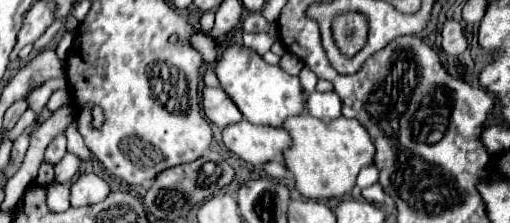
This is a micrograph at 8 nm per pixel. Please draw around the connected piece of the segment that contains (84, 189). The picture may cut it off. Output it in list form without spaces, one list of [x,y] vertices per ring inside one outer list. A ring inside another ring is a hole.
[[[95,173],[79,175],[71,185],[71,205],[73,207],[99,203],[107,195],[109,195],[109,185],[101,177],[97,177]]]

